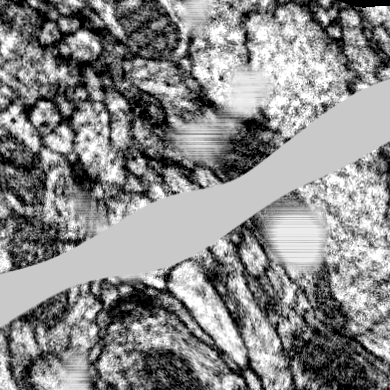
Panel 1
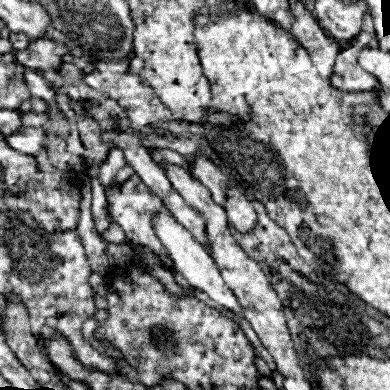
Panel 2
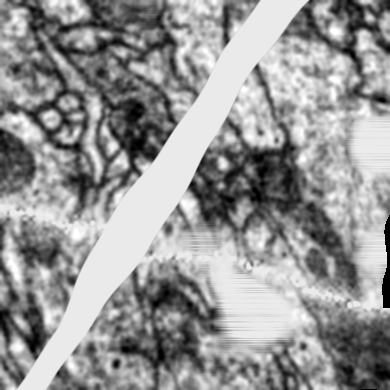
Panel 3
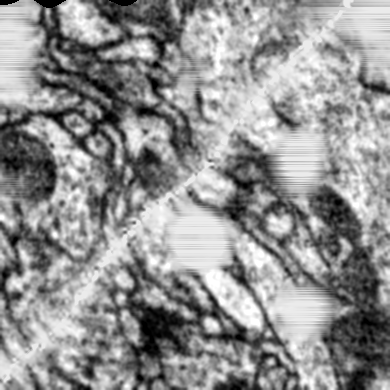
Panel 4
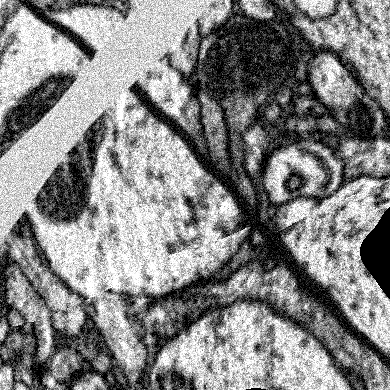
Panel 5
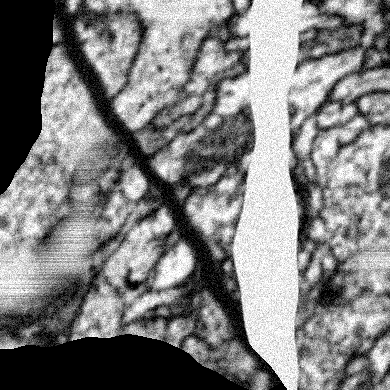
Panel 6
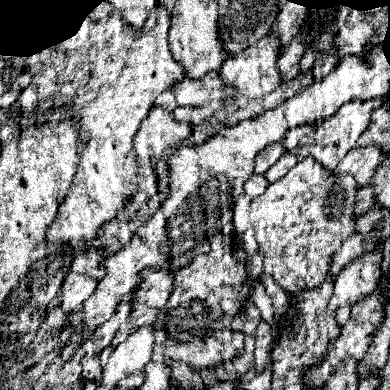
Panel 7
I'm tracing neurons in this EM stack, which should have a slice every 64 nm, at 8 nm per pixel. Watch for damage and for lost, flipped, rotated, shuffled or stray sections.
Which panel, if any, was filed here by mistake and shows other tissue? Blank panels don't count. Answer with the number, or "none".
5

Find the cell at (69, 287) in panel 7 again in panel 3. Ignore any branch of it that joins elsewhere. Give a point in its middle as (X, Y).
(258, 236)

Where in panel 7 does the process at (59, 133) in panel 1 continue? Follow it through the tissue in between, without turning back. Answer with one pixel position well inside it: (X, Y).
(255, 186)

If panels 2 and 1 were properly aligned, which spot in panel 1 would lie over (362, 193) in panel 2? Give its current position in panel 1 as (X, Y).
(387, 267)

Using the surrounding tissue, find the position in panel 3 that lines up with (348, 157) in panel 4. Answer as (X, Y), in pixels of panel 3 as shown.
(335, 162)

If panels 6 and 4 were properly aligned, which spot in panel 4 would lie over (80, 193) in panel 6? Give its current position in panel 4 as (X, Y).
(353, 246)

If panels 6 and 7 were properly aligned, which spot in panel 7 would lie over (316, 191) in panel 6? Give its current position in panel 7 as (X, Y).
(256, 251)

